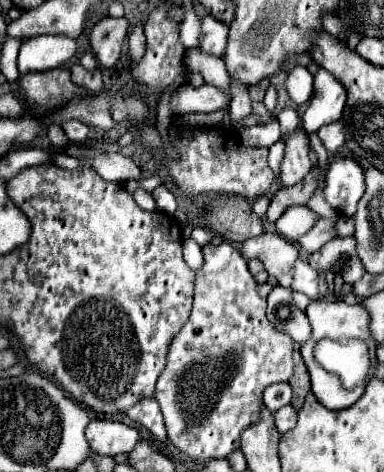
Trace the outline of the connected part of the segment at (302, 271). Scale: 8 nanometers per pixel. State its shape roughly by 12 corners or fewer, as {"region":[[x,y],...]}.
{"region":[[308,261],[294,263],[292,289],[318,299],[318,273]]}

